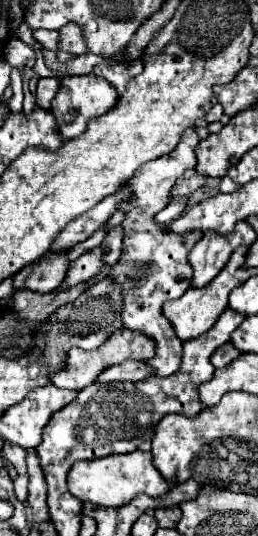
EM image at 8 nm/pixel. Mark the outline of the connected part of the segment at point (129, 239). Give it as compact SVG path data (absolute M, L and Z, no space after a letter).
M187 129L181 143L169 155L145 163L143 169L131 177L127 187L133 191L133 199L123 205L123 209L127 211L127 219L123 221L123 253L119 261L107 271L107 275L111 275L123 289L123 325L127 329L141 331L155 343L155 357L147 363L157 369L159 377L175 373L181 363L181 341L173 337L173 329L169 329L169 323L165 321L165 317L161 317L161 307L165 301L177 299L189 289L191 269L187 255L201 239L201 233L189 233L181 237L165 233L165 227L155 223L153 215L169 203L169 191L177 179L186 170L196 167L195 151L199 142L197 133L193 129Z

